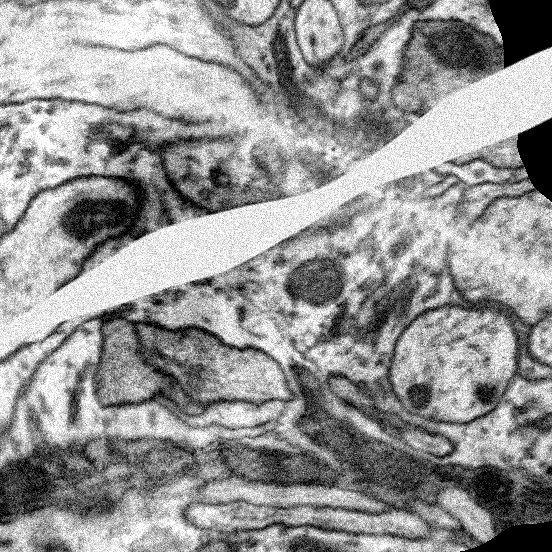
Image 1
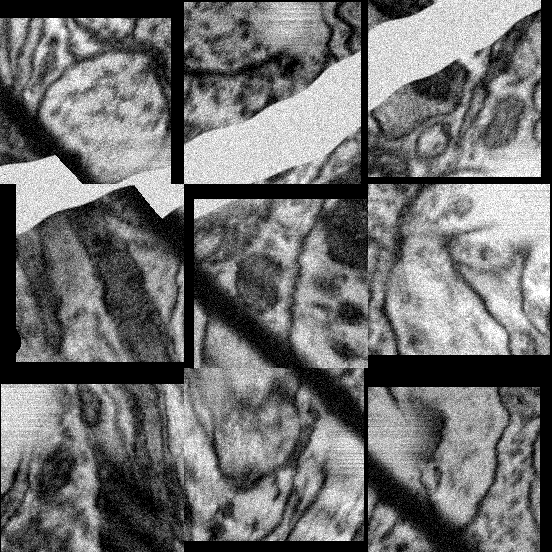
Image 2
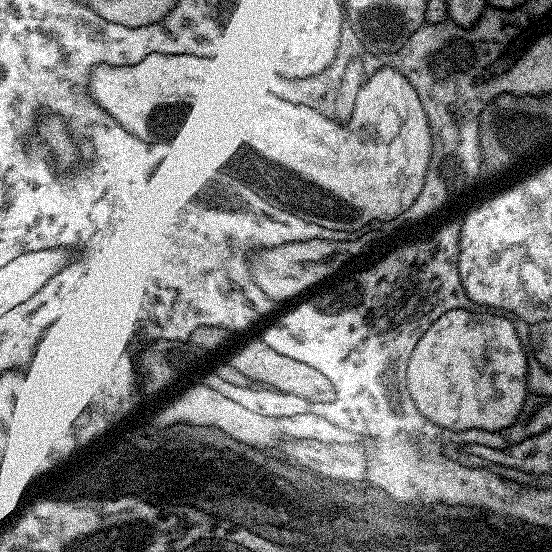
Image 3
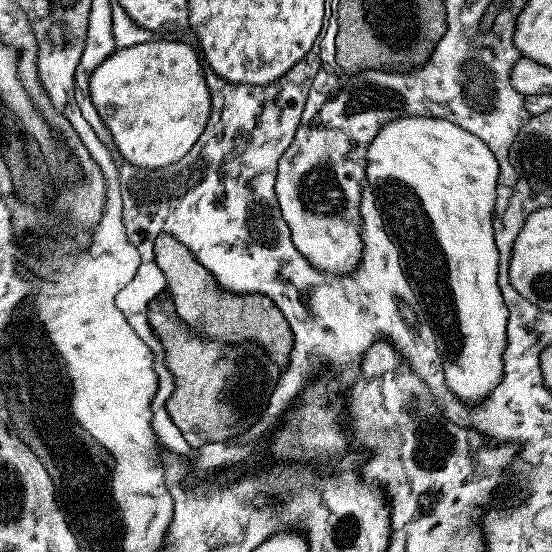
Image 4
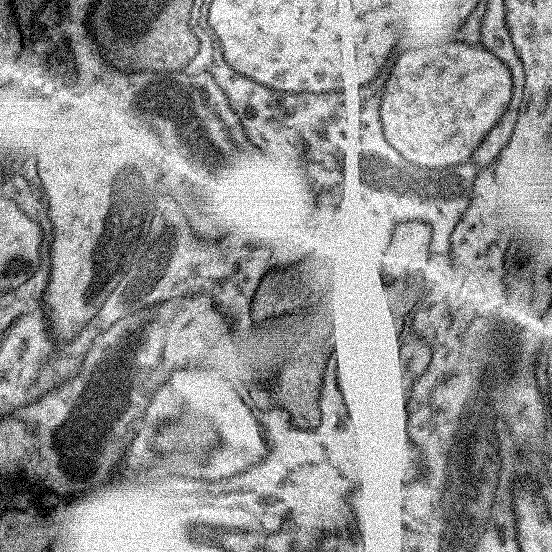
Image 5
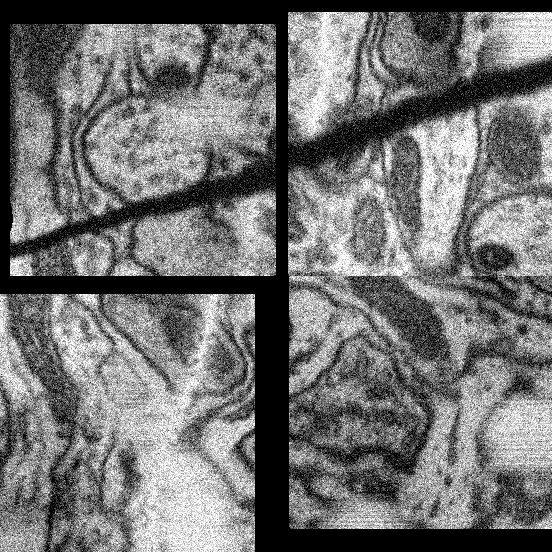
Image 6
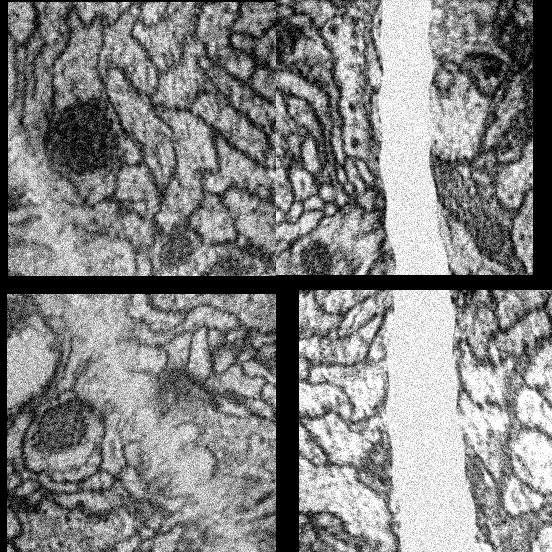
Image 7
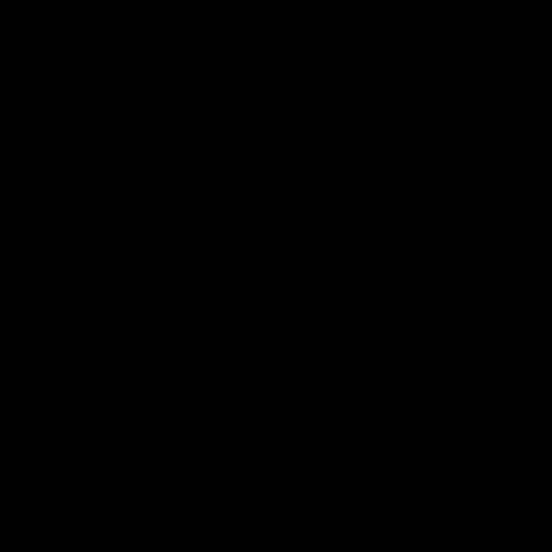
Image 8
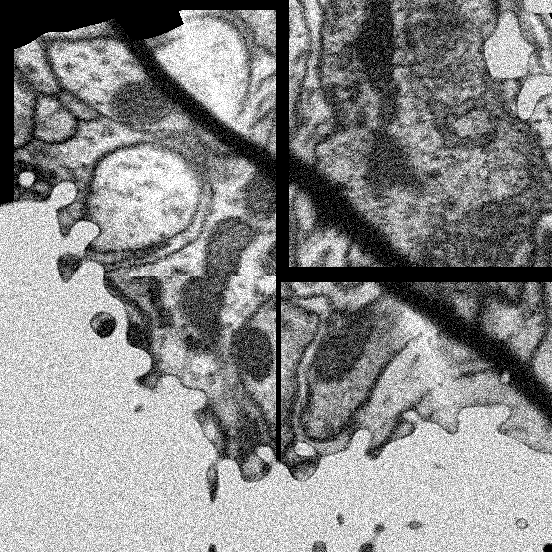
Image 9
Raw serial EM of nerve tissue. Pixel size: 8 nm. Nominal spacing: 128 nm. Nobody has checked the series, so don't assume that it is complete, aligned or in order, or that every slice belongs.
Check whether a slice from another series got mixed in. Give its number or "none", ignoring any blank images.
7

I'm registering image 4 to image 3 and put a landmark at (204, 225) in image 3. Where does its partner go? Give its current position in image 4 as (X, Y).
(387, 362)

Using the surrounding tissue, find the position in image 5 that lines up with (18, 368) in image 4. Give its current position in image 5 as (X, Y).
(505, 335)

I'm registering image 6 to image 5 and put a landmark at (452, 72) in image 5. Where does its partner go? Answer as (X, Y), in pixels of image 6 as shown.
(149, 126)

